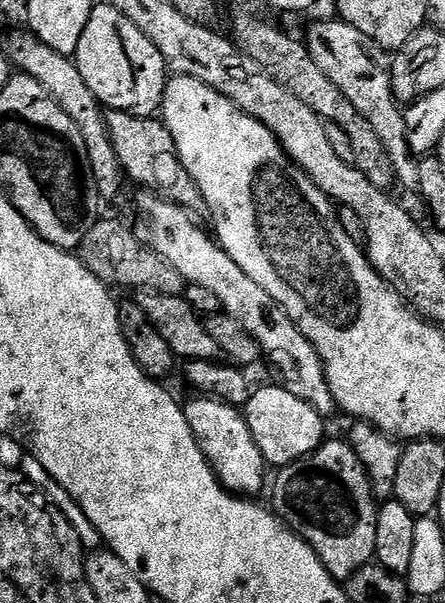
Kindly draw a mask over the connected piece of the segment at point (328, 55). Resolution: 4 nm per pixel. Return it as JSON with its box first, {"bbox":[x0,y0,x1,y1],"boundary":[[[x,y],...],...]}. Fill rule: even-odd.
{"bbox":[305,17,421,193],"boundary":[[[338,17],[327,19],[324,23],[315,23],[305,34],[305,42],[313,61],[357,105],[361,113],[365,113],[369,125],[377,129],[377,137],[385,141],[385,149],[391,158],[391,164],[395,166],[395,178],[398,186],[407,191],[418,193],[421,189],[421,173],[419,164],[413,158],[409,149],[409,137],[405,129],[404,108],[401,106],[391,88],[391,61],[392,56],[383,48],[377,46],[361,29],[344,23]]]}

